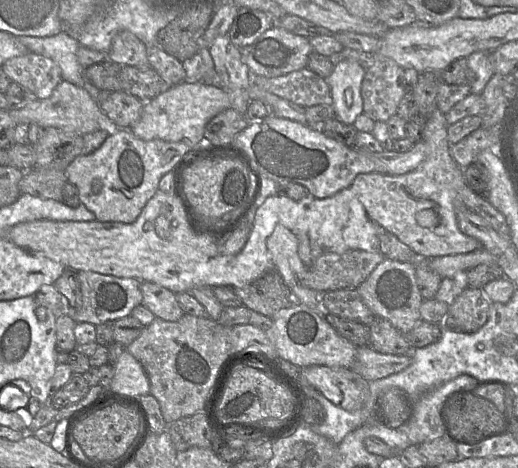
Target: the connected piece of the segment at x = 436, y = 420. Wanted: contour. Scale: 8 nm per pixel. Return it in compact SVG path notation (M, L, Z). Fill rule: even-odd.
M463 374L431 391L426 392L415 402L412 402L412 412L409 419L400 425L401 431L407 434L411 444L447 437L447 429L442 416L446 400L455 393L472 391L480 382L474 377Z

